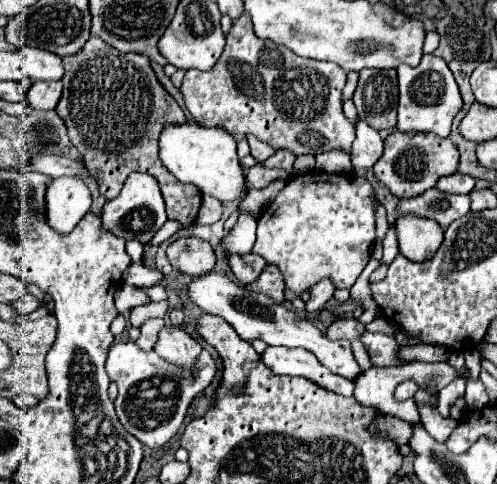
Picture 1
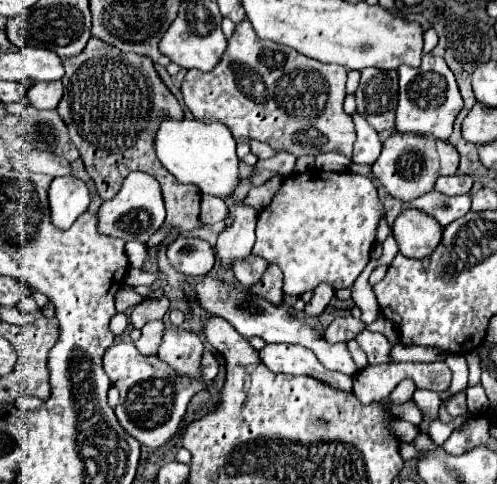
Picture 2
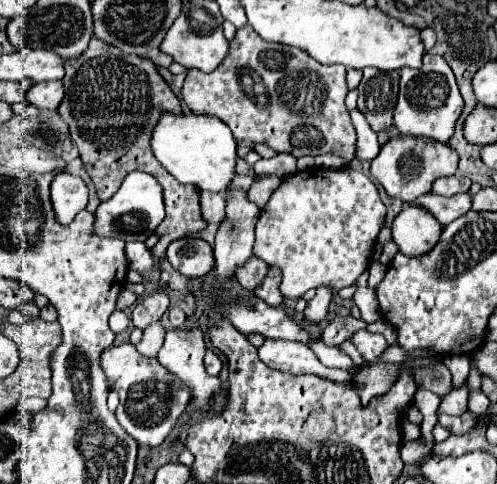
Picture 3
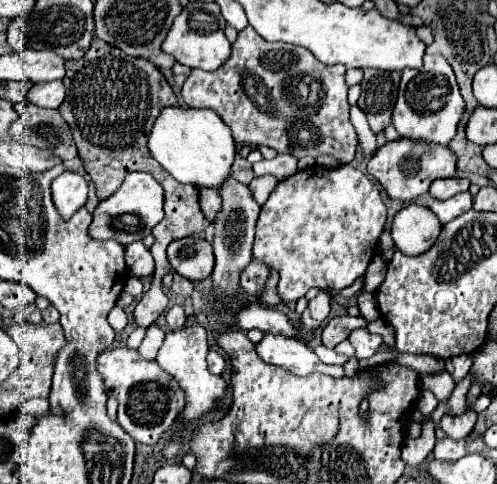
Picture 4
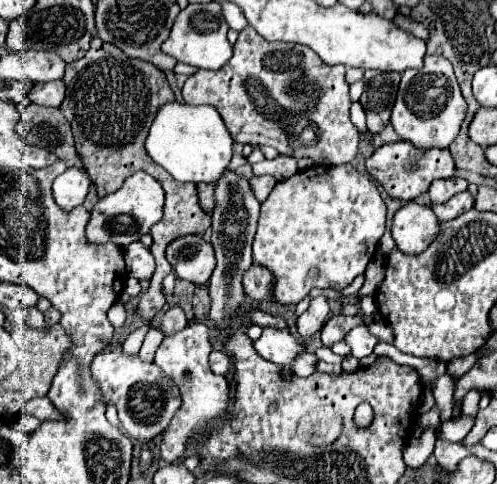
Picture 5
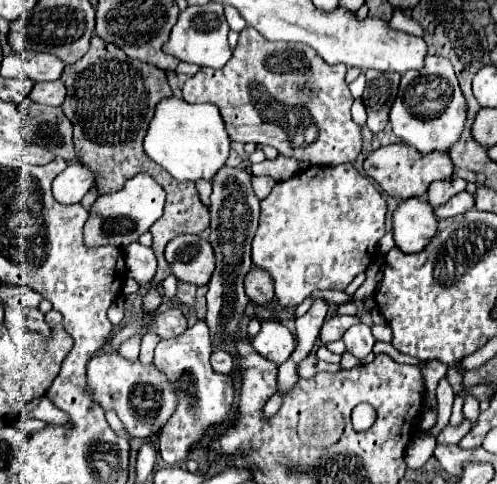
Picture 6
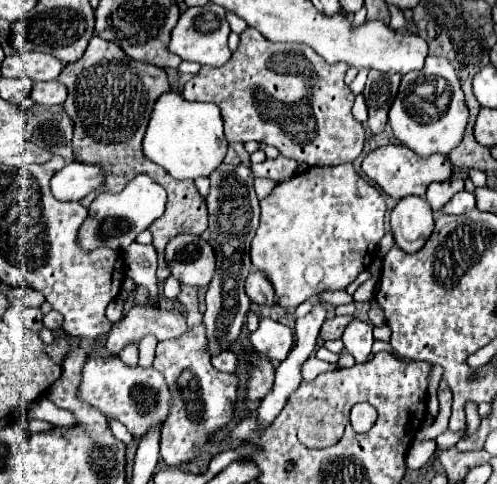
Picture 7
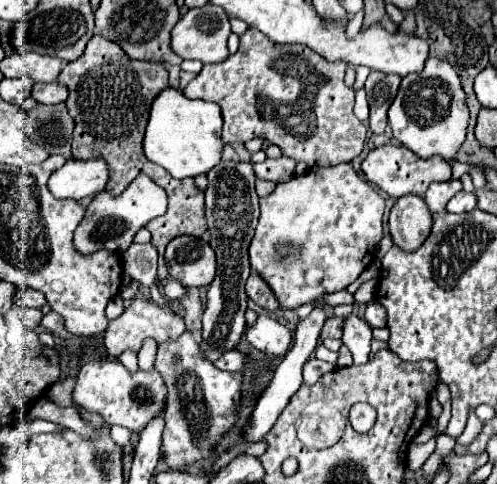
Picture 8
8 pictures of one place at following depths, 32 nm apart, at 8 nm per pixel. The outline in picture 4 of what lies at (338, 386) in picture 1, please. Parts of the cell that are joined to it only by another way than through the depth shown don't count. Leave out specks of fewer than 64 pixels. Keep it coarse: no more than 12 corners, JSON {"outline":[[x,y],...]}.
{"outline":[[264,336],[256,352],[296,376],[332,378],[344,368],[322,364],[302,340]]}

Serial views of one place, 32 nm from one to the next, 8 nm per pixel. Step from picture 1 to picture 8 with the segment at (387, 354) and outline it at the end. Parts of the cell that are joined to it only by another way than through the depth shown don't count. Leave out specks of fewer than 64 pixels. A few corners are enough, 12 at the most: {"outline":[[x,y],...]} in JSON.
{"outline":[[350,314],[342,342],[354,364],[368,362],[372,328]]}

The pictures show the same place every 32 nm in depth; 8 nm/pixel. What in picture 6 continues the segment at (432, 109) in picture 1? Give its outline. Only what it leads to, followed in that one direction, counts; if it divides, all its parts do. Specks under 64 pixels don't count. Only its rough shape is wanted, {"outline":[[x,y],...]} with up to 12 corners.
{"outline":[[426,56],[402,74],[394,134],[422,154],[462,134],[454,68]]}

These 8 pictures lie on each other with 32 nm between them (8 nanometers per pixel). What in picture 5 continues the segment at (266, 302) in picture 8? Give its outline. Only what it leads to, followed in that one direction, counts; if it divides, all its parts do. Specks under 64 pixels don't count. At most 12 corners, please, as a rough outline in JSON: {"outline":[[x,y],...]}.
{"outline":[[252,264],[244,276],[244,292],[252,300],[270,296],[272,274]]}

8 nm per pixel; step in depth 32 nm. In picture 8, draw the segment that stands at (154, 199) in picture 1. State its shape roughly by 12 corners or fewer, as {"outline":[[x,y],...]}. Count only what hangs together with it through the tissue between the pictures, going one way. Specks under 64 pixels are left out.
{"outline":[[140,174],[100,192],[76,228],[76,250],[126,252],[166,212],[166,192]]}

